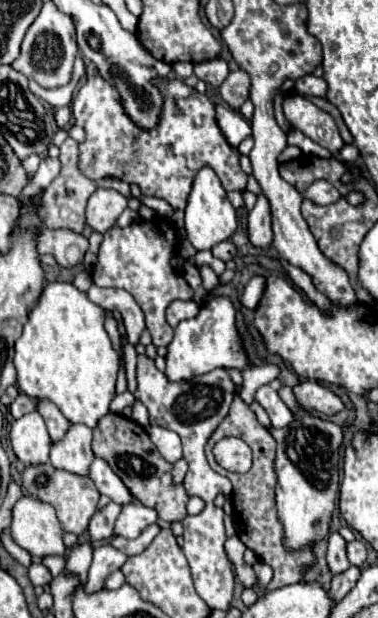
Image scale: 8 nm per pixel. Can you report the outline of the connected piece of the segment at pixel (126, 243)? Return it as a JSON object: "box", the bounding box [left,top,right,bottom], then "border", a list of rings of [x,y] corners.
{"box":[93,221,193,347],"border":[[[135,221],[123,229],[111,227],[103,237],[103,243],[97,253],[99,261],[93,269],[93,281],[99,287],[119,287],[135,297],[137,305],[145,313],[145,323],[155,347],[167,347],[173,341],[173,327],[165,321],[165,309],[169,307],[169,303],[175,299],[193,297],[193,289],[185,281],[185,277],[171,267],[175,251],[171,241],[177,241],[175,229],[171,227],[171,231],[165,231],[155,221]]]}

